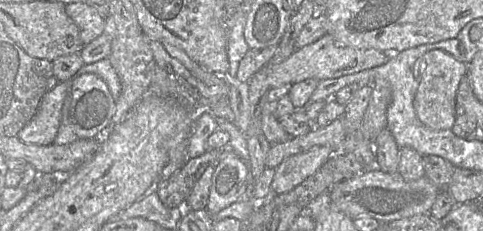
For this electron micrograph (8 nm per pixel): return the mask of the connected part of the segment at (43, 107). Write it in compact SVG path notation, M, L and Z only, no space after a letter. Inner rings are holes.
M58 82L42 97L33 118L19 131L17 137L26 144L51 145L62 118L62 107L68 95L68 84Z

